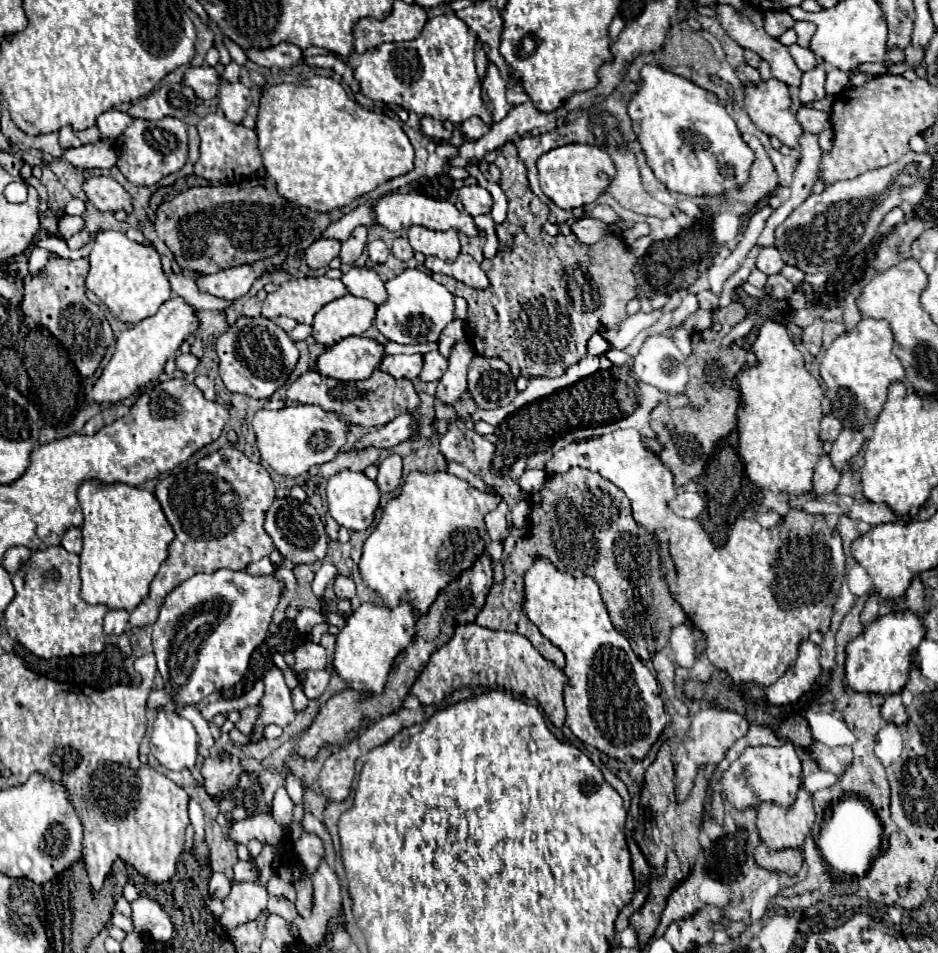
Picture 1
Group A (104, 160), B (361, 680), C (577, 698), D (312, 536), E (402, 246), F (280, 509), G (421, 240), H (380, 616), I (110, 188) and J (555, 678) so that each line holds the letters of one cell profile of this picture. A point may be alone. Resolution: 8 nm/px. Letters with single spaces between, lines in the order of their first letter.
A
B H
C
D F
E
G
I
J

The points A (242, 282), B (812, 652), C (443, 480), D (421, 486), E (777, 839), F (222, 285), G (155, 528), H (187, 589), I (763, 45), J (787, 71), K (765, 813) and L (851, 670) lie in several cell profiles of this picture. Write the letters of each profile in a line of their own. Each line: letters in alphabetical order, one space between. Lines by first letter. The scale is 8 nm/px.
A F
B
C D
E K
G
H
I J
L

